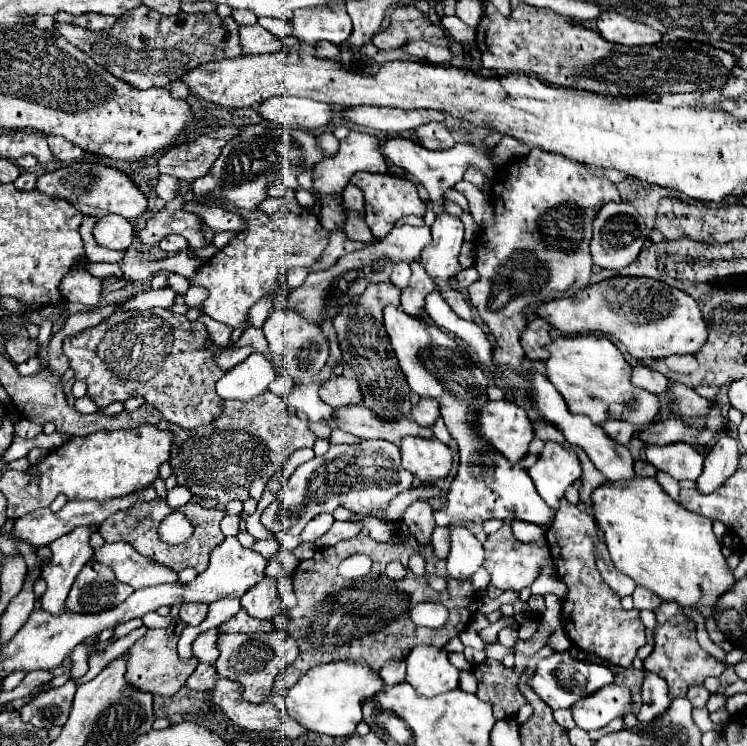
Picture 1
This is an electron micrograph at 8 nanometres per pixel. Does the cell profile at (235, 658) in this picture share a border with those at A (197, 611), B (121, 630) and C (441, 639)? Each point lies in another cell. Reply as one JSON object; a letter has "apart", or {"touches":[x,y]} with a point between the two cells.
{"A":"apart","B":"apart","C":{"touches":[293,638]}}

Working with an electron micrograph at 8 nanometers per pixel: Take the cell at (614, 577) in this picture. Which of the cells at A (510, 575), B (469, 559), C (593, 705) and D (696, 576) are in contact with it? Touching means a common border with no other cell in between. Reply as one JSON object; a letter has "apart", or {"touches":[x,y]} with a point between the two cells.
{"A":"apart","B":"apart","C":"apart","D":{"touches":[613,561]}}

